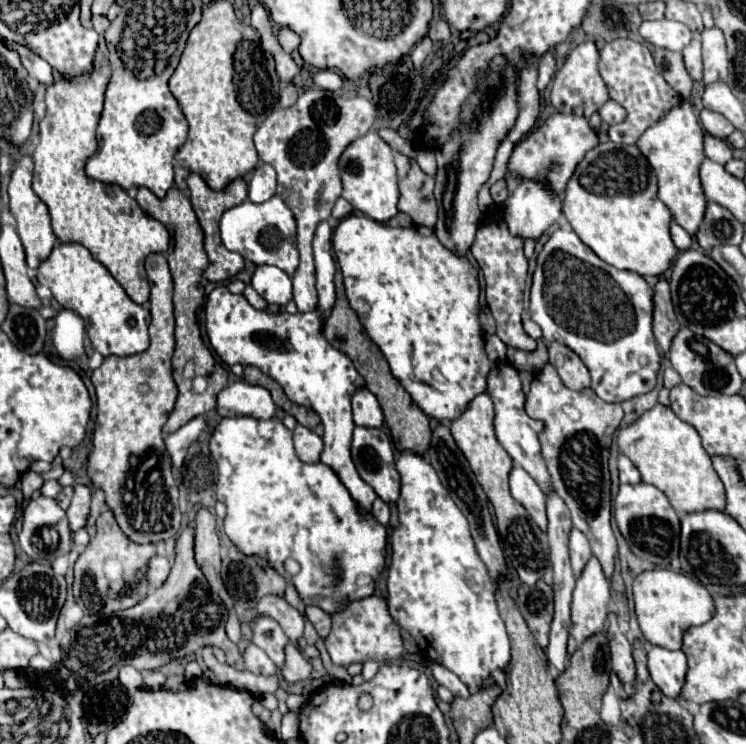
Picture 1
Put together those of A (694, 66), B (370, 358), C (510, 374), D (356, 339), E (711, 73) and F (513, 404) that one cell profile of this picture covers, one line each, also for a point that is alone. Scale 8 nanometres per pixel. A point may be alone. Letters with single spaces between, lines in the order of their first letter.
A
B D
C F
E

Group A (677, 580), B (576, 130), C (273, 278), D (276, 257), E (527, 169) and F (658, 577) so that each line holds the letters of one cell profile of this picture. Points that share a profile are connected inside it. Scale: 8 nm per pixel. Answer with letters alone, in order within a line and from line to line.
A F
B E
C
D

